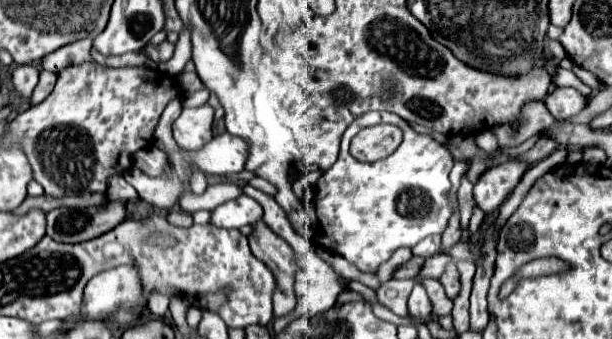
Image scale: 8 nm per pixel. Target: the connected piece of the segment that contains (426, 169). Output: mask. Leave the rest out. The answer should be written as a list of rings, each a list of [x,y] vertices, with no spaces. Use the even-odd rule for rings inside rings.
[[[387,111],[365,113],[363,117],[355,119],[349,125],[349,129],[345,131],[343,141],[341,141],[339,159],[317,181],[315,219],[311,221],[311,227],[309,227],[315,235],[315,243],[341,255],[343,259],[353,263],[359,271],[375,273],[377,267],[381,263],[385,263],[393,255],[393,251],[397,251],[399,247],[413,247],[421,239],[425,239],[429,235],[441,235],[445,231],[447,221],[437,221],[437,215],[441,215],[443,209],[447,209],[447,205],[449,205],[447,195],[451,189],[451,181],[449,181],[451,167],[453,167],[451,153],[441,143],[437,143],[433,137],[413,131],[399,115],[387,113]],[[377,123],[391,123],[391,125],[401,127],[401,131],[403,131],[401,145],[397,147],[397,151],[393,155],[373,161],[373,163],[361,163],[361,161],[353,159],[349,153],[351,137],[355,137],[361,129],[365,129],[369,125],[377,125]]]

